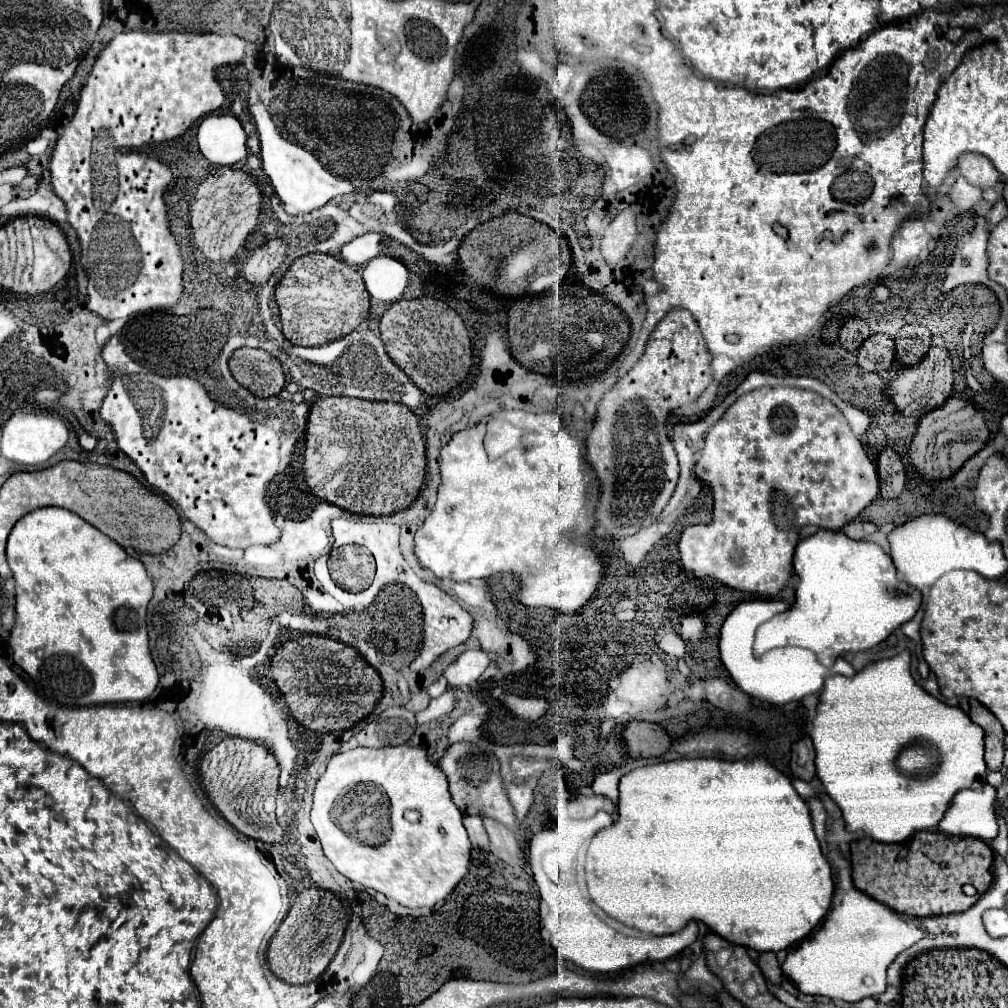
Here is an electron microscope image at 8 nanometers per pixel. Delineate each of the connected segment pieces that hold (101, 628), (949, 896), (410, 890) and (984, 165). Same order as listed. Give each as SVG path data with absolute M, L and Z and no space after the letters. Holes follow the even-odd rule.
M39 508L39 510L33 510L33 514L25 514L25 518L21 518L17 522L17 526L13 526L9 540L7 540L7 562L9 562L9 568L17 582L15 628L11 630L11 636L9 636L11 656L13 656L15 664L19 668L23 668L37 682L39 692L45 700L61 704L61 706L125 704L125 702L145 702L155 692L155 688L159 684L159 672L157 672L155 662L149 652L149 634L147 634L147 622L145 622L147 606L149 606L149 600L153 598L153 580L147 576L145 566L139 560L129 558L119 544L115 544L105 534L101 534L97 528L85 524L85 520L75 516L73 512L69 512L65 508ZM39 650L43 652L41 658L37 656Z
M917 832L909 842L903 844L883 844L873 838L861 838L851 844L851 866L853 882L859 890L877 898L897 914L907 914L915 918L957 914L969 910L975 898L963 892L963 884L973 884L979 894L985 894L993 882L993 850L983 840L973 836L949 836L941 832ZM925 862L937 862L933 874Z
M401 744L375 750L361 746L335 754L327 770L317 780L311 822L325 856L345 878L359 882L365 888L373 888L407 908L435 906L455 890L469 868L471 844L463 826L463 814L451 800L445 774L437 764L427 760L427 752L423 748ZM409 808L421 812L421 820L417 824L403 818L403 812Z
M975 152L961 154L957 168L967 178L969 184L979 186L979 188L993 186L1001 180L1001 174L995 170L995 166L989 162L989 158L985 158L983 154L975 154Z

